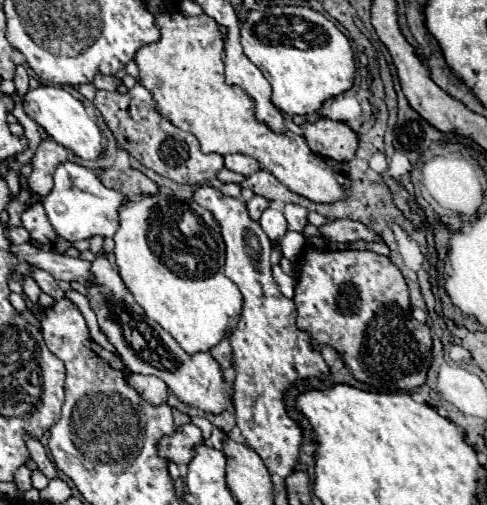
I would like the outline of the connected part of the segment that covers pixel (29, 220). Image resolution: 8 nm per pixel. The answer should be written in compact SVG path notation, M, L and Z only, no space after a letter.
M32 204L26 212L22 212L22 226L30 232L30 236L42 244L54 244L56 242L56 232L50 228L50 222L46 220L46 212L42 204Z

